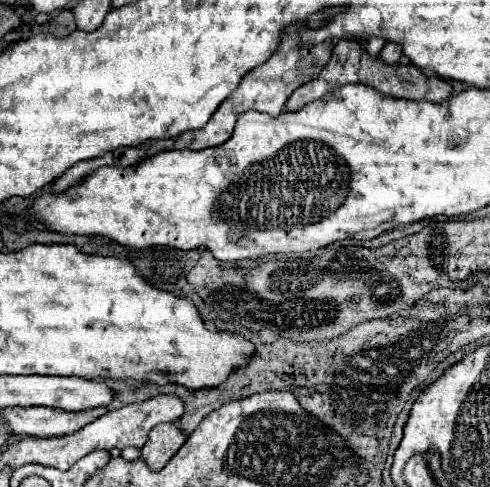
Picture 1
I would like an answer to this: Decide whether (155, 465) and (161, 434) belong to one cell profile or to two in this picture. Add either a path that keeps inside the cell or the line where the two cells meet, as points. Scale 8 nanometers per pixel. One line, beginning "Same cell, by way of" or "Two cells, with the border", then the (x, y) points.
Same cell, by way of (152, 449)

